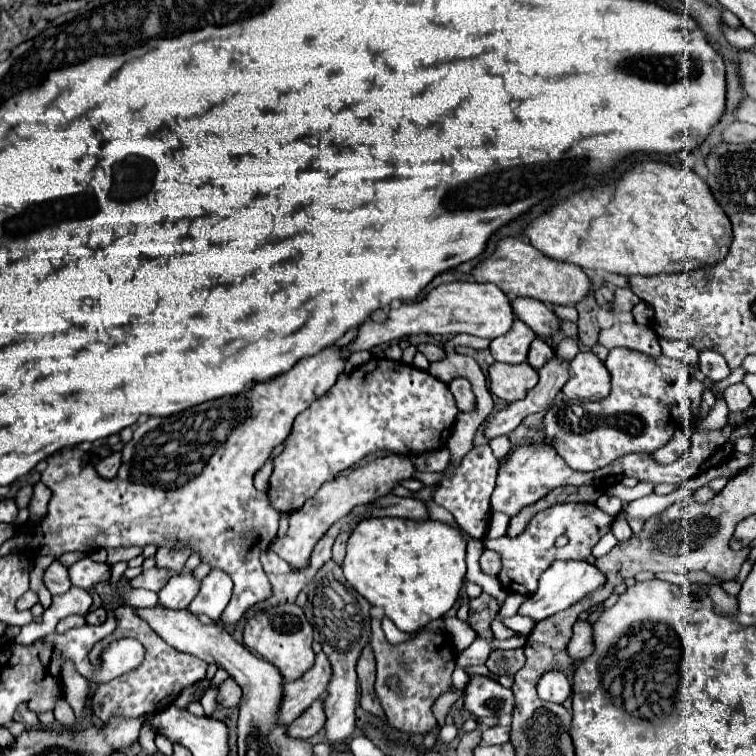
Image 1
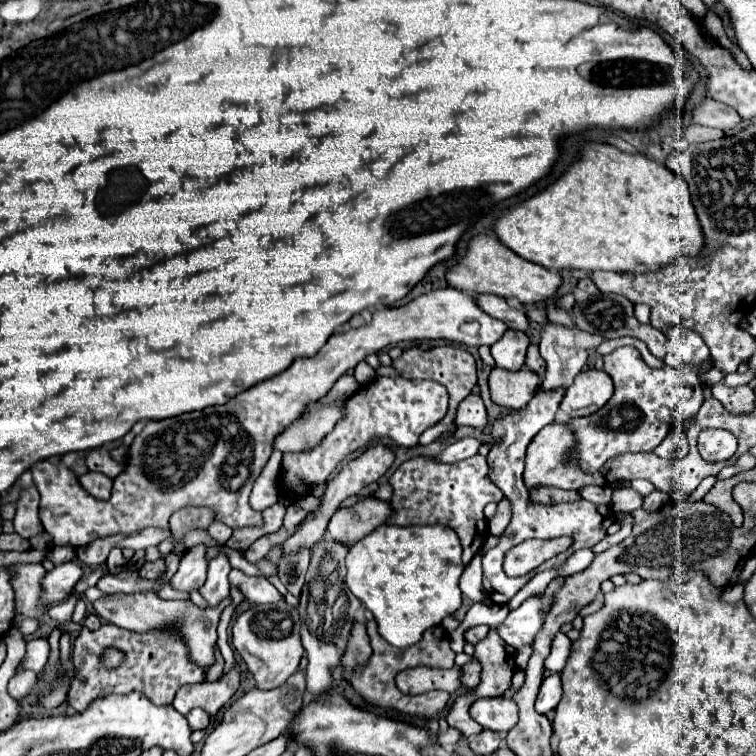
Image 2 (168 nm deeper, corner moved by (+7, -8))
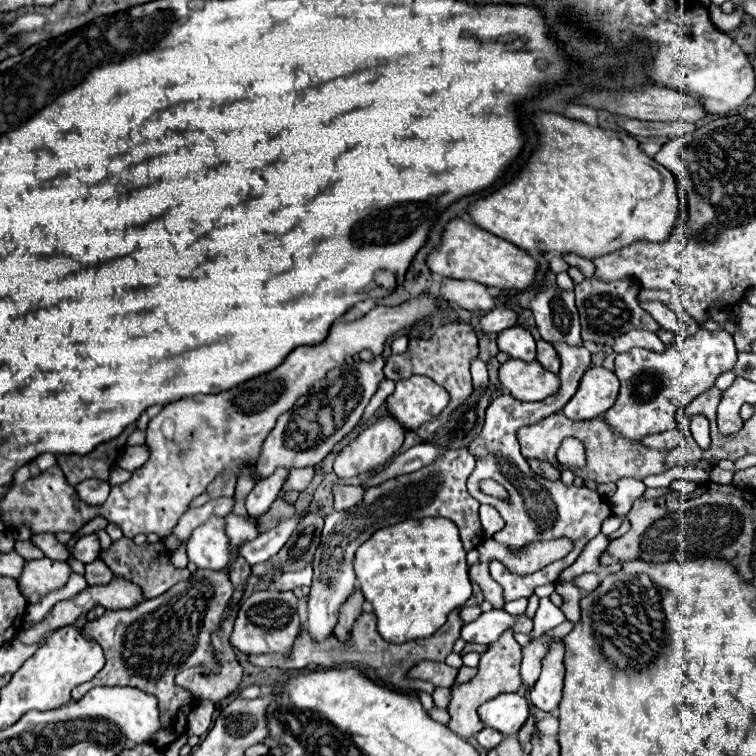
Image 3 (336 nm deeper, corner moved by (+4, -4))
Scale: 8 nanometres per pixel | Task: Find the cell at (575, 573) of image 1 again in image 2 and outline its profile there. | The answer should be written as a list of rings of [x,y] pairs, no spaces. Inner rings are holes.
[[[535,596],[527,598],[519,608],[507,614],[505,622],[497,626],[499,636],[513,648],[529,644],[535,638],[547,614],[543,612],[543,604],[545,604],[545,598],[535,598]]]

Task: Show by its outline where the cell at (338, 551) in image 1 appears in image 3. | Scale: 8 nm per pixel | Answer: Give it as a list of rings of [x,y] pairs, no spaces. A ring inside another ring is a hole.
[[[348,484],[334,486],[334,510],[348,510],[360,504],[362,498],[364,498],[362,486],[348,486]]]

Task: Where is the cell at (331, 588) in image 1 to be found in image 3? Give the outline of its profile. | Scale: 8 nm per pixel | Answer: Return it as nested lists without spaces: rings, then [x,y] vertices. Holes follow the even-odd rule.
[[[456,448],[448,456],[436,460],[436,464],[424,466],[410,474],[390,478],[380,486],[368,488],[362,504],[358,504],[356,508],[350,508],[348,512],[332,512],[326,516],[322,540],[314,554],[312,564],[314,578],[308,596],[308,634],[312,640],[322,642],[334,634],[340,606],[356,590],[356,576],[352,570],[354,552],[376,530],[398,524],[408,518],[444,516],[458,526],[466,552],[478,548],[484,542],[484,530],[478,516],[480,502],[472,498],[470,492],[466,490],[466,480],[474,472],[474,468],[476,468],[476,456],[468,448]]]

